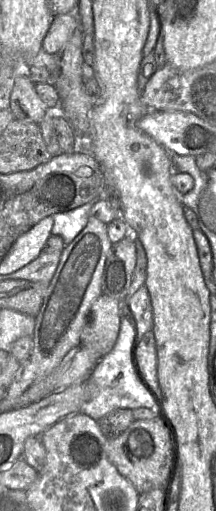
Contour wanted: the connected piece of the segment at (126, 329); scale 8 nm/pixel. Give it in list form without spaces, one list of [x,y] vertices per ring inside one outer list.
[[[121,309],[121,324],[117,341],[112,350],[98,362],[91,376],[91,381],[98,387],[98,393],[82,406],[82,412],[96,422],[119,409],[147,408],[156,413],[154,400],[139,381],[135,371],[136,334],[134,318],[128,318]]]

